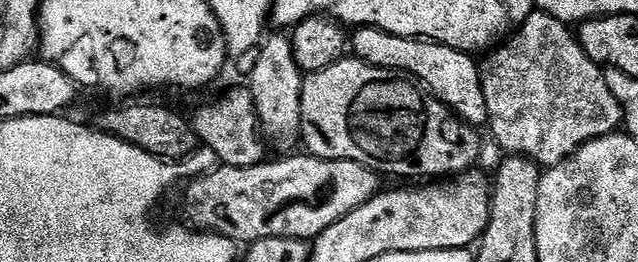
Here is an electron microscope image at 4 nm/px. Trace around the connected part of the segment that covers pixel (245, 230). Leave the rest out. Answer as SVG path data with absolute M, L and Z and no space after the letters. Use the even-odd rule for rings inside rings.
M287 155L279 159L283 161L267 159L263 164L253 167L229 167L220 164L204 172L183 193L183 217L187 220L184 222L196 231L218 233L236 243L250 243L274 237L314 239L321 235L321 231L325 231L325 227L333 227L333 223L345 219L345 215L357 211L380 192L380 174L361 163L321 159L310 155L295 156Z

